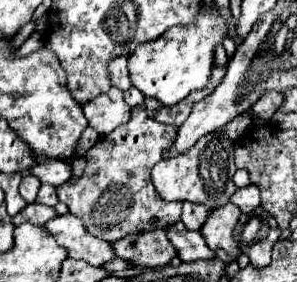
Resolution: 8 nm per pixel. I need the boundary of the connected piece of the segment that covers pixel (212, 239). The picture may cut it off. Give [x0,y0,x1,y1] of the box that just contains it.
[202,203,242,263]

